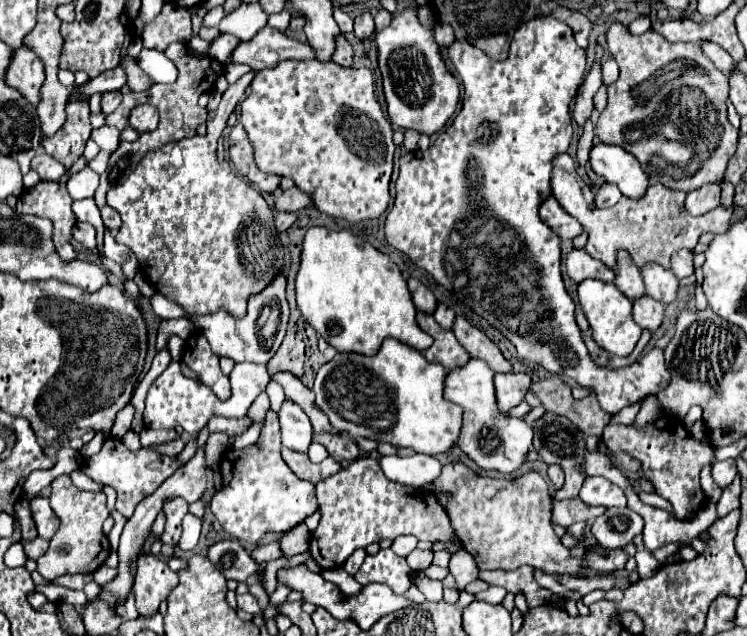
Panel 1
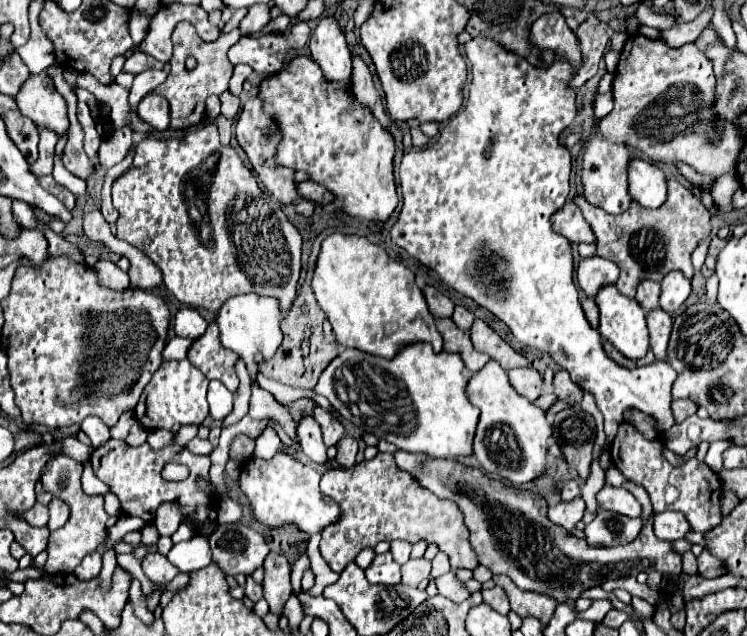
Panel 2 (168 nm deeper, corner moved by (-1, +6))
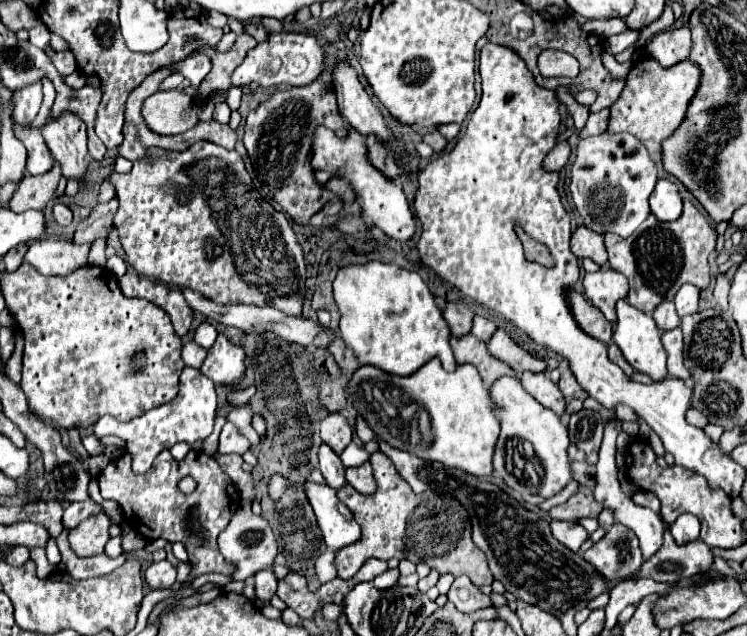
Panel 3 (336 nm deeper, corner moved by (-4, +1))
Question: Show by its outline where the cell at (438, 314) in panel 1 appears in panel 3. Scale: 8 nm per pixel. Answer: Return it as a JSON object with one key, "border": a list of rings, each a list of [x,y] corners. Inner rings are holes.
{"border":[[[476,316],[474,318],[474,328],[472,328],[472,334],[480,340],[488,340],[492,338],[492,334],[498,330],[498,324],[490,318],[484,318],[484,316]]]}

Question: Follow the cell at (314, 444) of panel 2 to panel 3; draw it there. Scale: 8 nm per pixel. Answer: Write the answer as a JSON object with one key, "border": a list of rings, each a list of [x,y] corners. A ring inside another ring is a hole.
{"border":[[[322,444],[318,458],[320,458],[320,472],[324,474],[326,484],[334,490],[340,490],[346,484],[346,478],[344,478],[346,468],[344,468],[340,456],[334,454],[326,444]]]}

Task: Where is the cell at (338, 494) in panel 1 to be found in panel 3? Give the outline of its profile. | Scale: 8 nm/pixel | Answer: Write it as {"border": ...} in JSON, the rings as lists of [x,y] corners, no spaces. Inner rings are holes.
{"border":[[[380,450],[370,454],[370,464],[378,484],[376,494],[364,496],[350,484],[346,484],[344,490],[338,490],[338,498],[348,506],[348,510],[354,514],[354,520],[362,528],[362,538],[354,546],[346,546],[336,552],[338,576],[342,580],[350,580],[368,558],[408,558],[414,564],[428,564],[430,568],[438,570],[438,574],[452,574],[456,578],[466,574],[476,586],[494,582],[492,572],[488,570],[486,554],[482,554],[472,542],[470,514],[456,498],[444,496],[442,506],[440,500],[434,500],[434,492],[414,494],[408,482],[396,472],[390,458]]]}

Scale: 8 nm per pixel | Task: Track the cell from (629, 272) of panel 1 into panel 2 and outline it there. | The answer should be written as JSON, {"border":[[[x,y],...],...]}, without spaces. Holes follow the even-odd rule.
{"border":[[[641,281],[641,285],[637,285],[635,299],[645,311],[657,309],[659,307],[659,283],[655,283],[655,281]]]}

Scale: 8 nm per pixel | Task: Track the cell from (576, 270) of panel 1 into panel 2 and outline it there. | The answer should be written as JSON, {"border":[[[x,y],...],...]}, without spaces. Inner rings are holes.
{"border":[[[597,255],[581,259],[579,265],[577,265],[577,281],[579,281],[579,287],[589,297],[593,297],[599,287],[615,283],[617,277],[619,277],[617,265],[613,261],[609,261],[609,259],[597,257]]]}

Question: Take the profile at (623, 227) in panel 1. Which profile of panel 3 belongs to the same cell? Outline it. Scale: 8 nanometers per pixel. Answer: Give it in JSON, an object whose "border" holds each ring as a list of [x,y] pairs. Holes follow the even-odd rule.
{"border":[[[688,200],[684,202],[682,216],[674,222],[660,222],[650,214],[630,238],[618,238],[616,234],[606,234],[604,238],[610,268],[624,274],[630,282],[626,300],[646,314],[652,314],[660,302],[672,300],[676,290],[680,290],[680,286],[686,282],[698,286],[700,290],[708,288],[710,284],[712,276],[708,254],[716,246],[716,232],[710,228],[704,214]]]}

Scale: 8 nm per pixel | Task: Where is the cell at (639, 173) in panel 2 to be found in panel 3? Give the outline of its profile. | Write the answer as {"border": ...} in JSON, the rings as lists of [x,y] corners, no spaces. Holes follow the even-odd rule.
{"border":[[[658,180],[656,190],[650,196],[650,208],[660,222],[672,222],[682,214],[682,198],[676,184],[670,180]]]}

